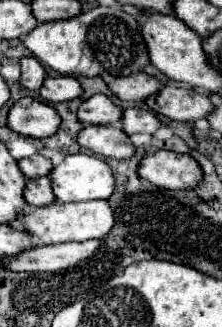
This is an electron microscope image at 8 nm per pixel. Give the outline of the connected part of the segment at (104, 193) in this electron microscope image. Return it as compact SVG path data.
M88 154L66 156L50 172L56 202L106 200L114 192L114 178L106 162Z

